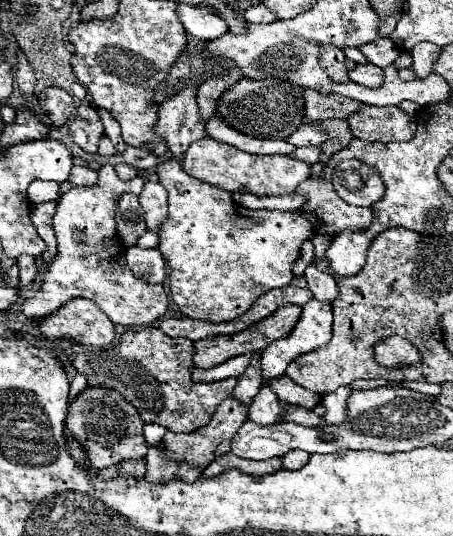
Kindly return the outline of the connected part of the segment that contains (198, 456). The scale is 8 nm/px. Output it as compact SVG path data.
M225 398L225 402L221 402L221 406L217 406L217 410L207 426L203 426L201 430L189 432L189 434L167 432L161 440L161 450L165 452L165 458L169 458L173 462L185 462L193 468L205 468L215 460L215 452L217 452L217 458L231 452L231 438L245 420L247 420L247 408L241 406L233 398Z

